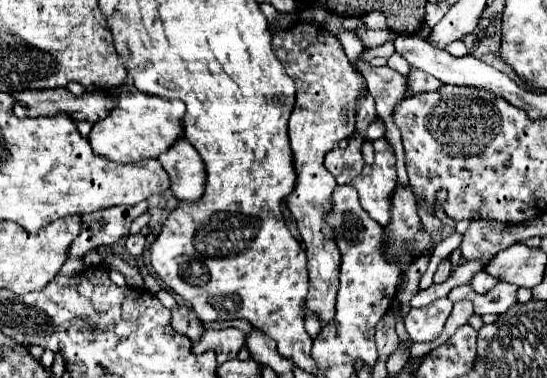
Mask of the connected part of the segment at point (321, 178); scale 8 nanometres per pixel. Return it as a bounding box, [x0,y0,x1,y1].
[272,23,366,323]

